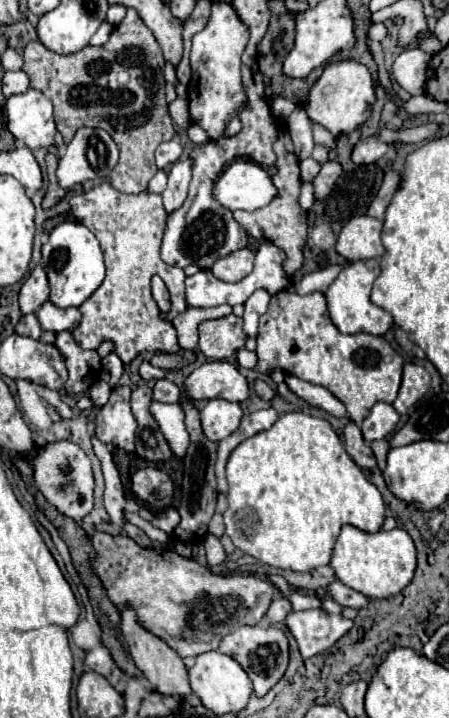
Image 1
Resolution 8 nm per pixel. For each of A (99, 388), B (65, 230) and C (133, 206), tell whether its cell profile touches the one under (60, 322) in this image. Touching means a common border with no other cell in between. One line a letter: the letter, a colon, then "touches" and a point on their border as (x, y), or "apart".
A: apart
B: touches (61, 307)
C: touches (81, 318)

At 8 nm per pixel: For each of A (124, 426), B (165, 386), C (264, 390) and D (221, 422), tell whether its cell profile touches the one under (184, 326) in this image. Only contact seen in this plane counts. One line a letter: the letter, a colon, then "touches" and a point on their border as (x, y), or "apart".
A: apart
B: apart
C: apart
D: apart

